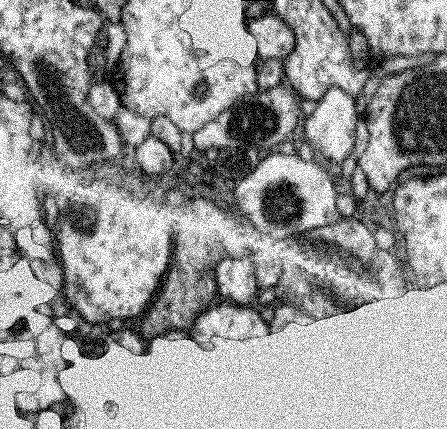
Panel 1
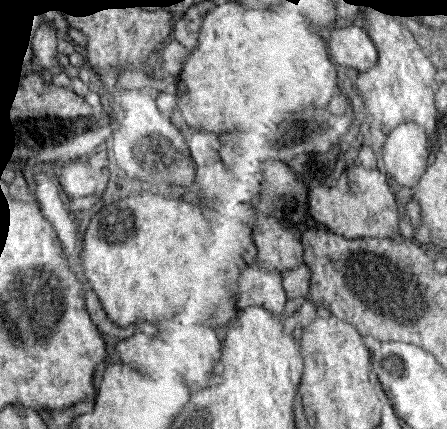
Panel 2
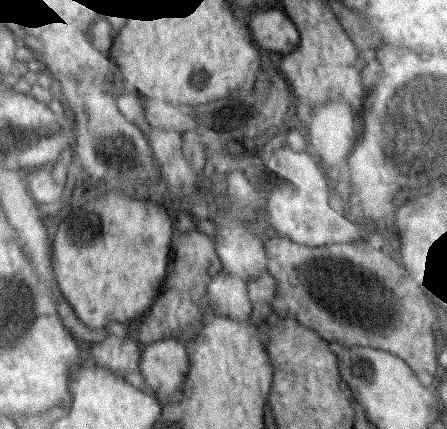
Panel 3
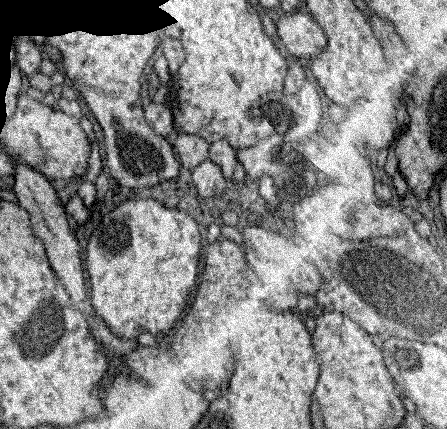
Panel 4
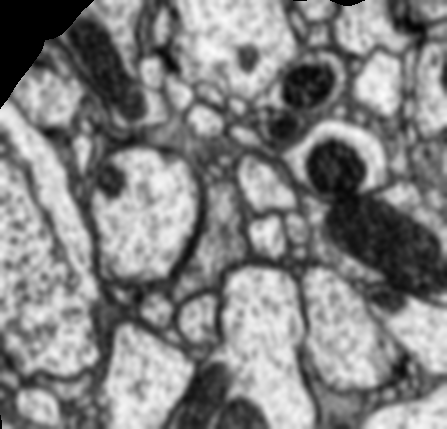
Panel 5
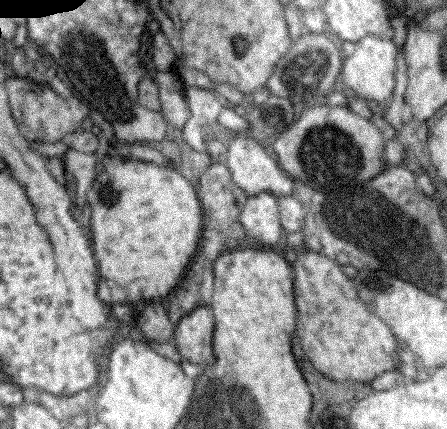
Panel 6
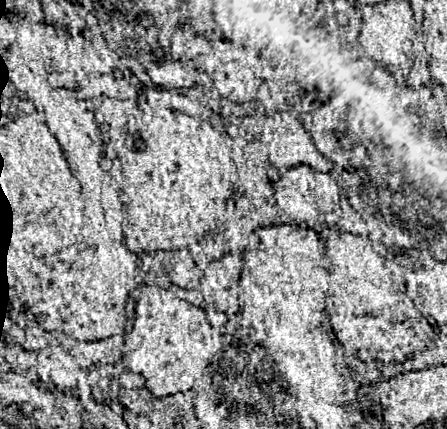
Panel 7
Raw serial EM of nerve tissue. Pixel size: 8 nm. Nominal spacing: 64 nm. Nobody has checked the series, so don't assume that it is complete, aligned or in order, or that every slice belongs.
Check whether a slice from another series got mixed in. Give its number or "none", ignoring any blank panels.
none

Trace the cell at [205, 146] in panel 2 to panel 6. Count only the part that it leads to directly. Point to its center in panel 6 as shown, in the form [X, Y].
[172, 104]

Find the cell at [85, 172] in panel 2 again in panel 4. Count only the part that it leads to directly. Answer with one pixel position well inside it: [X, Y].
[80, 212]

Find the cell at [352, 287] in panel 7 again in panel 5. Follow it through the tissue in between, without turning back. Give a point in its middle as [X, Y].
[351, 353]

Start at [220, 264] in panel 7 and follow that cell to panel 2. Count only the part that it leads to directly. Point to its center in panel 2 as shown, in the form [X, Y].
[194, 349]

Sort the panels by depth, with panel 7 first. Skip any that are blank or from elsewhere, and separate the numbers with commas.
7, 6, 5, 1, 4, 3, 2

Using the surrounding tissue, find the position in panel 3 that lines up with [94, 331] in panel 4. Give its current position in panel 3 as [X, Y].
[62, 317]

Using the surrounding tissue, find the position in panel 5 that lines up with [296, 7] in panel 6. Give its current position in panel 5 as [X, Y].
[304, 17]

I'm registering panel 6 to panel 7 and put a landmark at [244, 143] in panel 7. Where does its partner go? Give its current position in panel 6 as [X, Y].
[209, 163]

